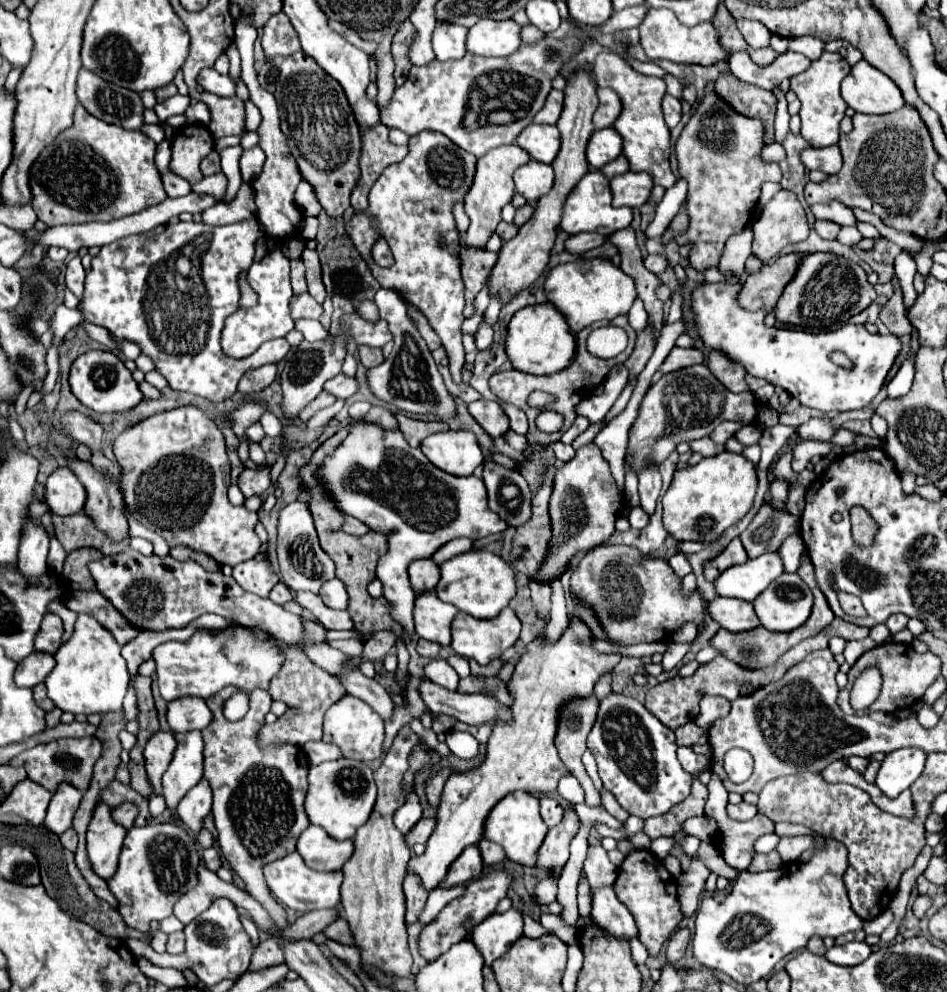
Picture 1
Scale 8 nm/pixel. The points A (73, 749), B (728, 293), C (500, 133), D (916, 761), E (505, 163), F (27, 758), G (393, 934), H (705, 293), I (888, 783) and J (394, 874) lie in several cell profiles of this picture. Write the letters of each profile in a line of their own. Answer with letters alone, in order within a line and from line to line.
A F
B H
C
D I
E
G J

